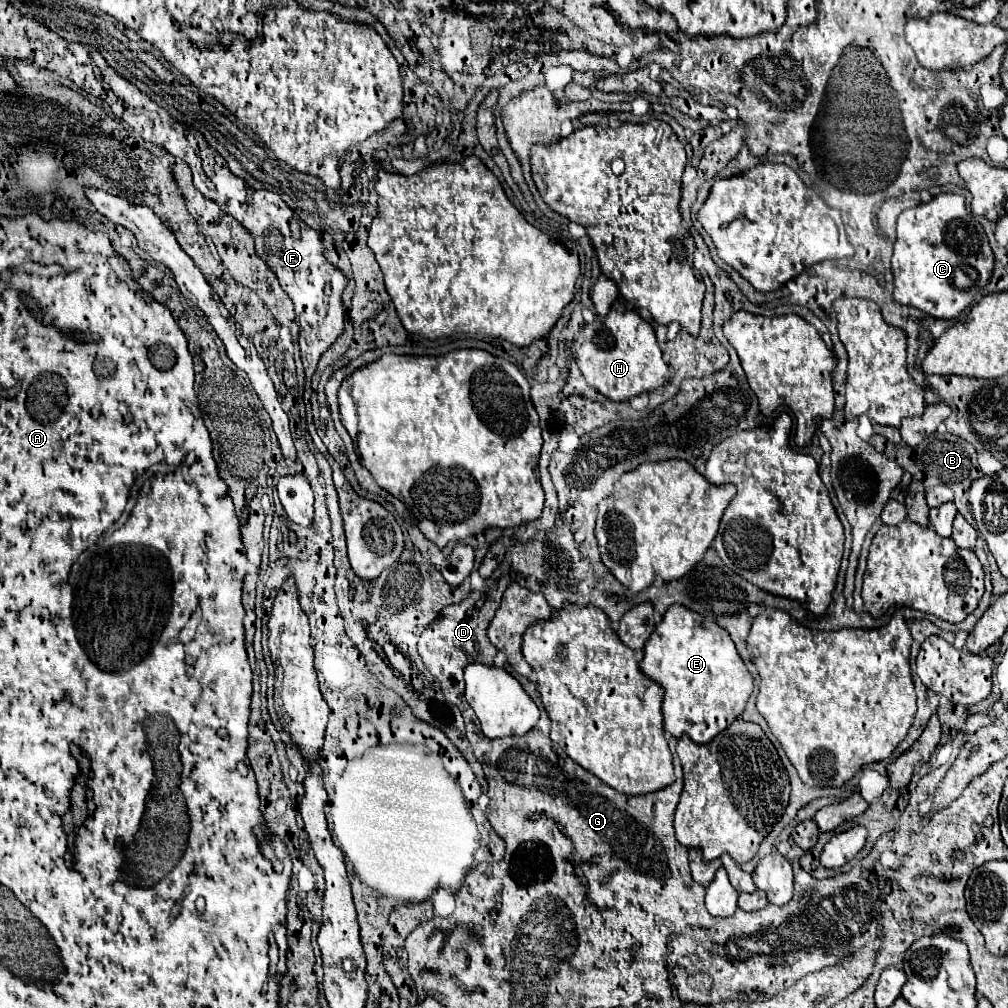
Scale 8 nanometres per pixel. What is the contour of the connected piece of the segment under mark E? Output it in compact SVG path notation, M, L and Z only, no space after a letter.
M670 605L664 613L662 623L646 641L640 667L664 687L664 731L674 737L688 735L696 743L708 743L730 727L742 715L754 689L754 677L738 655L730 633L680 605Z

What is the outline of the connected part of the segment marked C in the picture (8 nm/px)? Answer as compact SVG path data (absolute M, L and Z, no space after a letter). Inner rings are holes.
M942 193L930 203L906 209L898 217L892 273L894 299L938 319L954 319L984 289L994 271L994 253L980 221L970 215L962 195Z

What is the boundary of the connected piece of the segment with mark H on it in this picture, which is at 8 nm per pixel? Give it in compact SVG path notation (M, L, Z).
M614 303L606 317L596 317L594 323L584 325L578 335L572 355L586 383L608 399L628 401L640 393L654 393L654 389L668 383L668 365L662 359L652 325L624 305Z

